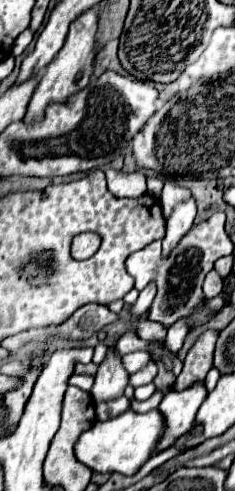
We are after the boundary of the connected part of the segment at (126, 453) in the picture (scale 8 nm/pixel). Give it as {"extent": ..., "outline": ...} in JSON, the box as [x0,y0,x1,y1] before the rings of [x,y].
{"extent":[74,409,166,475],"outline":[[[152,409],[148,413],[126,411],[110,421],[94,423],[94,427],[82,433],[74,451],[78,461],[88,465],[92,471],[100,471],[100,473],[118,471],[122,475],[134,475],[150,457],[154,457],[154,453],[158,453],[156,447],[164,431],[166,431],[166,419],[158,409]]]}

